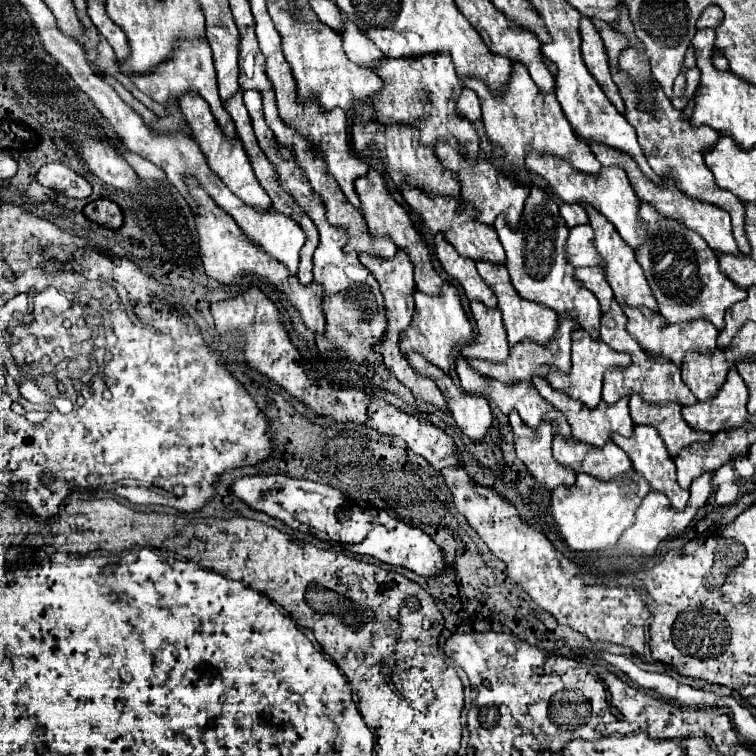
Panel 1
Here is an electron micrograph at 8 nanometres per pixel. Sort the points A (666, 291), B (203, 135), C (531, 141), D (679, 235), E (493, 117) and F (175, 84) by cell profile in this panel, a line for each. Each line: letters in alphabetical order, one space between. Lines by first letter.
A D
B
C E
F

